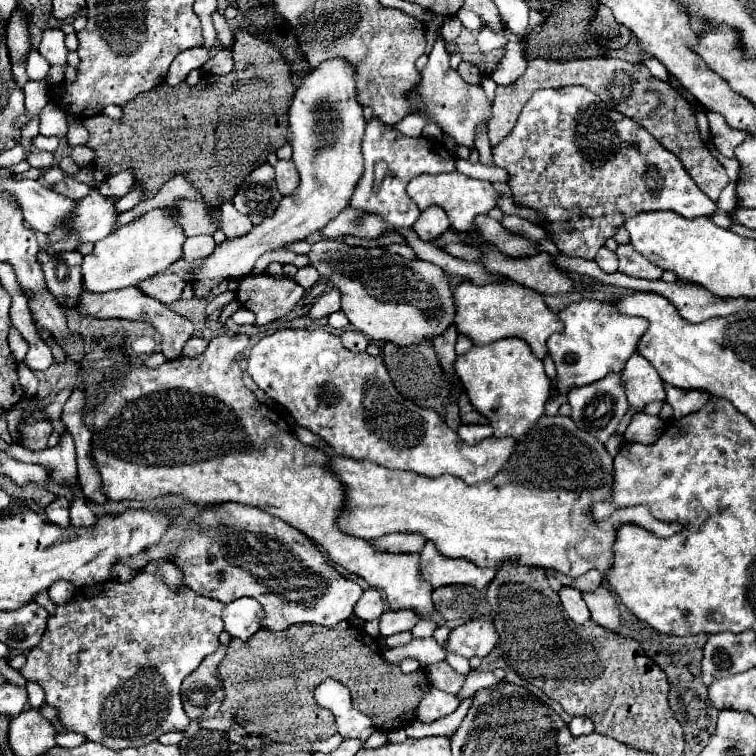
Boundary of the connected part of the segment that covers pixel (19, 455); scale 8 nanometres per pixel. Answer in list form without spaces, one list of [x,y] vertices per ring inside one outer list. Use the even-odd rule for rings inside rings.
[[[65,430],[59,444],[53,446],[51,450],[41,450],[41,452],[29,452],[21,446],[11,444],[7,448],[7,454],[21,460],[21,462],[41,462],[45,464],[57,482],[65,480],[75,480],[77,478],[77,456],[75,456],[75,444],[71,434]]]

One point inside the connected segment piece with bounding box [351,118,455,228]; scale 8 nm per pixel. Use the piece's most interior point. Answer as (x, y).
(406, 157)

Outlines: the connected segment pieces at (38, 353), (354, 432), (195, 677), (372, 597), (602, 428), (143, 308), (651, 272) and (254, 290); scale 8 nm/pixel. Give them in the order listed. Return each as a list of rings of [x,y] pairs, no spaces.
[[[31,328],[31,334],[25,336],[27,344],[29,344],[29,350],[23,358],[23,364],[31,370],[47,370],[51,364],[55,364],[53,360],[53,354],[51,354],[51,348],[45,344],[45,340],[39,336],[39,332],[35,328]]]
[[[285,328],[261,338],[251,348],[247,370],[255,384],[277,404],[287,408],[299,426],[305,426],[313,434],[321,436],[341,456],[369,460],[391,470],[409,470],[427,478],[449,474],[465,480],[467,484],[477,484],[493,478],[515,450],[513,438],[489,436],[481,444],[465,444],[437,412],[415,406],[395,390],[381,358],[375,358],[367,352],[355,354],[347,350],[341,346],[339,334],[327,328]]]
[[[219,644],[217,652],[207,656],[201,662],[201,666],[189,678],[185,678],[181,686],[181,698],[183,698],[183,708],[191,720],[199,718],[207,710],[207,706],[217,700],[215,692],[221,682],[217,666],[221,664],[225,652],[227,652],[227,646]]]
[[[365,590],[355,606],[355,616],[361,620],[373,620],[383,614],[383,598],[377,590]]]
[[[609,374],[605,380],[597,380],[597,384],[589,384],[585,388],[573,388],[573,392],[567,394],[569,404],[573,408],[571,418],[577,424],[577,428],[589,432],[601,442],[607,442],[615,428],[619,426],[621,418],[627,412],[627,398],[625,398],[625,388],[621,384],[621,374]]]
[[[121,288],[117,292],[105,292],[105,294],[91,294],[91,292],[81,292],[77,300],[77,308],[83,316],[91,318],[125,318],[125,320],[143,320],[149,322],[163,338],[161,342],[161,352],[167,360],[175,360],[181,356],[181,350],[185,342],[193,336],[193,324],[187,318],[177,316],[173,310],[169,310],[165,304],[145,296],[139,288]]]
[[[631,244],[619,246],[615,254],[619,258],[619,272],[623,272],[627,276],[647,278],[647,280],[659,280],[661,274],[663,274],[661,268],[657,268],[655,264],[651,264],[649,260],[645,260],[645,256],[641,256]]]
[[[245,276],[235,292],[241,306],[255,312],[257,326],[287,316],[303,296],[303,288],[287,276]]]

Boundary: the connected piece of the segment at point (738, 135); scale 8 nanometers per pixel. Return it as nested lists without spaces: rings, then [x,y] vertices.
[[[707,112],[707,118],[709,118],[709,126],[711,126],[711,138],[713,138],[713,144],[715,148],[727,156],[727,158],[733,158],[733,150],[737,144],[743,142],[743,136],[745,132],[737,132],[733,128],[727,126],[727,122],[719,116],[719,114],[713,114],[713,112]]]

